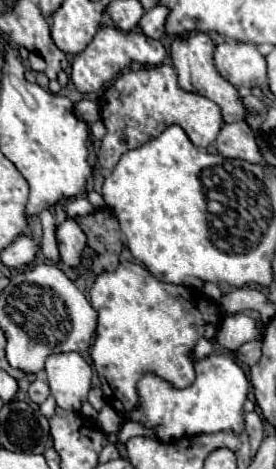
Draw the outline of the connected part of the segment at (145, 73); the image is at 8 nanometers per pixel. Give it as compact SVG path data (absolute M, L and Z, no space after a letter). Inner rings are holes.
M171 65L143 67L119 75L101 95L101 103L101 119L107 127L107 135L101 141L99 163L105 169L113 169L123 153L159 137L169 125L179 125L197 147L209 147L223 125L219 105L203 95L179 89L177 73Z

